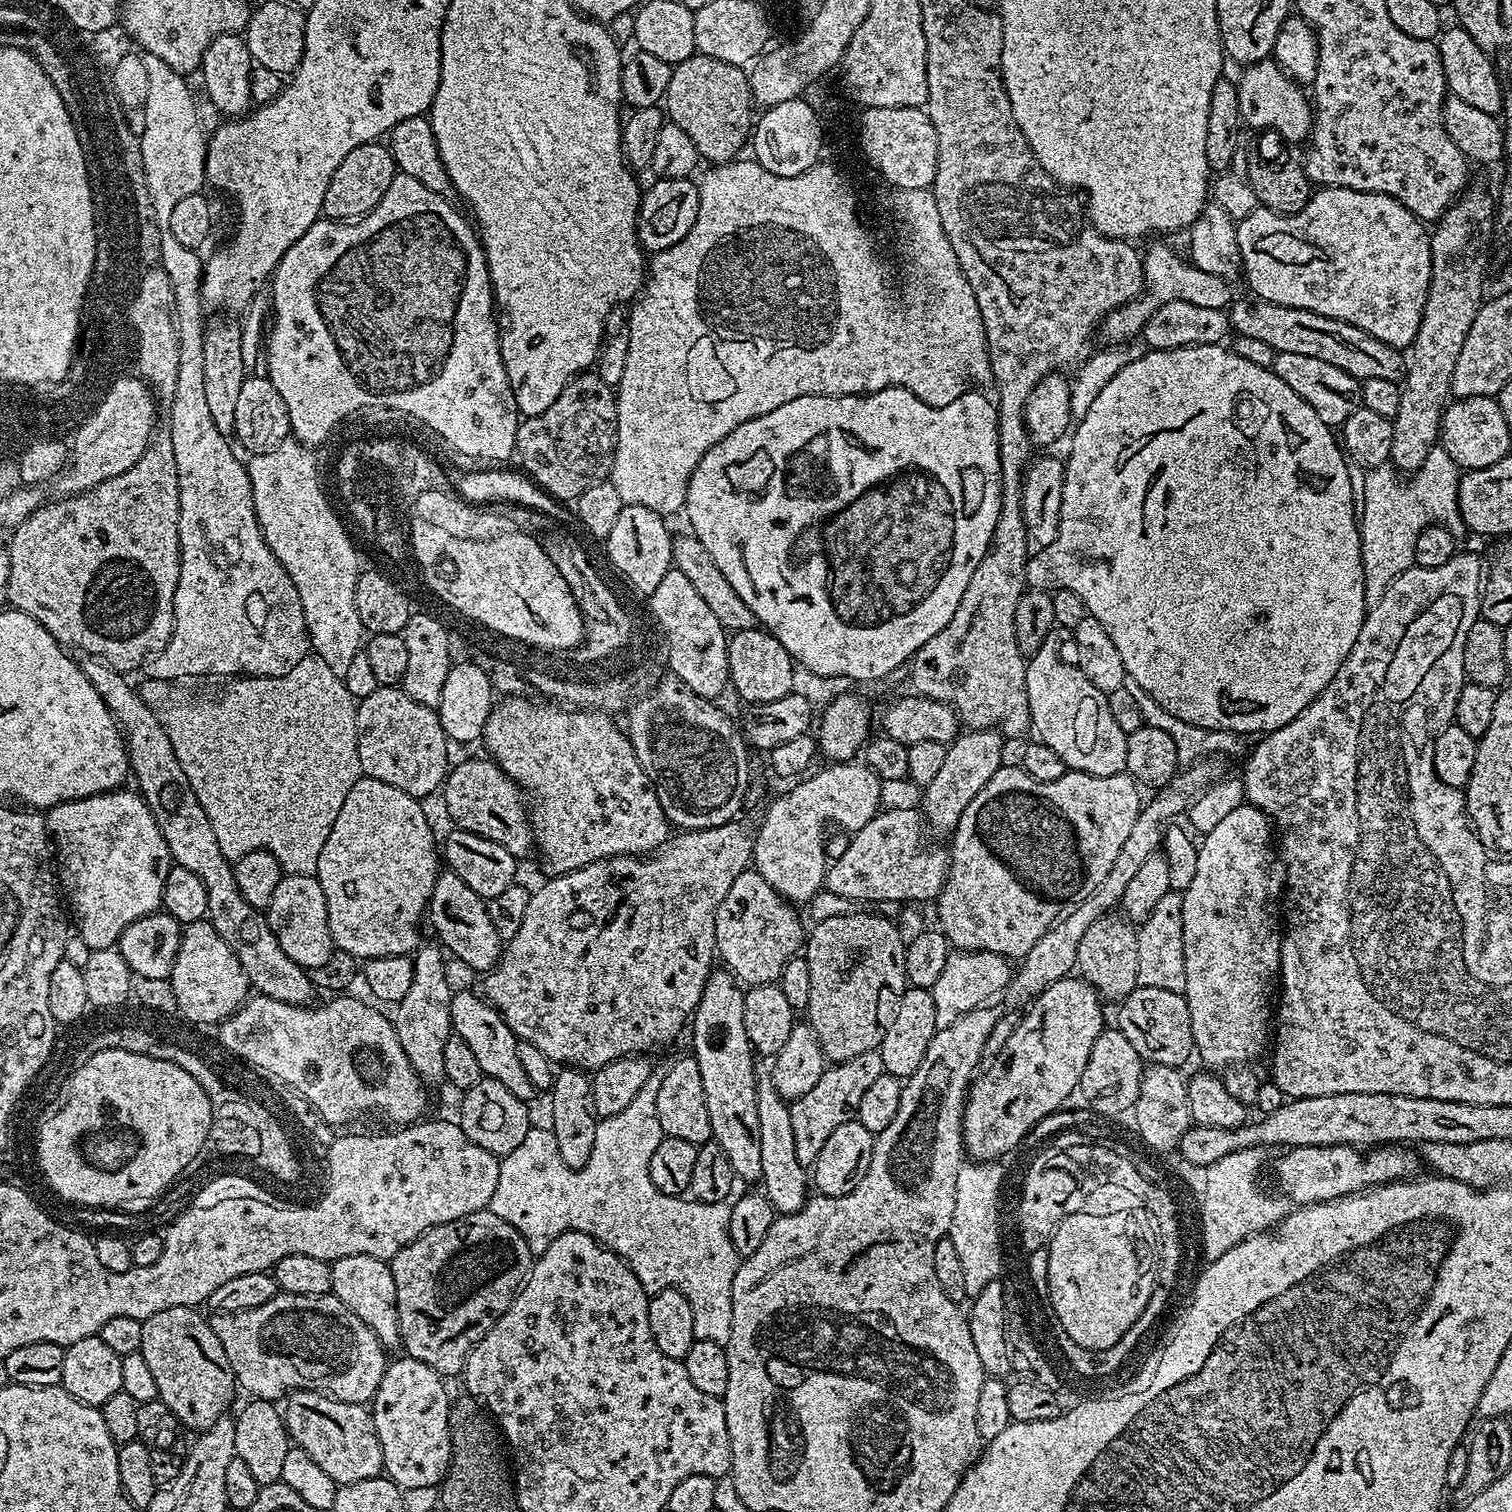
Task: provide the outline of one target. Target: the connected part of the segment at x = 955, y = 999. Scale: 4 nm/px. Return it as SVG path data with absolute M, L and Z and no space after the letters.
M954 950L949 953L946 967L941 977L930 989L934 998L935 1024L937 1028L945 1028L956 1021L957 1017L972 1009L983 1007L990 999L1001 997L1008 988L1012 977L1011 964L1007 957L993 952L962 952Z

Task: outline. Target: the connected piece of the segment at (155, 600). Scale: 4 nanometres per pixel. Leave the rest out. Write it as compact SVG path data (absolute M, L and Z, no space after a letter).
M160 426L152 433L148 441L148 449L122 474L102 482L85 492L65 495L56 498L53 504L41 503L34 514L30 514L17 524L11 533L12 540L8 544L10 554L10 578L8 579L8 604L22 614L30 614L50 633L65 649L77 648L84 656L93 656L106 666L125 674L132 674L136 667L158 655L170 642L174 630L174 590L178 588L180 573L180 535L178 534L178 518L180 517L180 487L178 486L178 466L174 462L174 442L172 433L167 427Z

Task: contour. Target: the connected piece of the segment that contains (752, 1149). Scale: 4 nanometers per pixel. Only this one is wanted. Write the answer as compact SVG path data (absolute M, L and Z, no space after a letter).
M713 970L708 975L702 998L690 1017L691 1055L702 1070L702 1090L706 1090L706 1114L710 1114L712 1140L729 1159L729 1166L742 1181L759 1181L763 1174L762 1142L758 1139L758 1079L752 1061L754 1049L746 1038L746 1021L742 1018L745 989L727 970Z

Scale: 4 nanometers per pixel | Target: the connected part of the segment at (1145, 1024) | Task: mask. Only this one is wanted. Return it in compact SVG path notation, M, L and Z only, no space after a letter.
M1154 986L1136 987L1135 990L1119 1001L1120 1013L1114 1020L1115 1027L1138 1050L1141 1060L1151 1064L1183 1069L1184 1063L1194 1056L1196 1043L1190 1026L1190 1006L1182 992L1158 990Z

